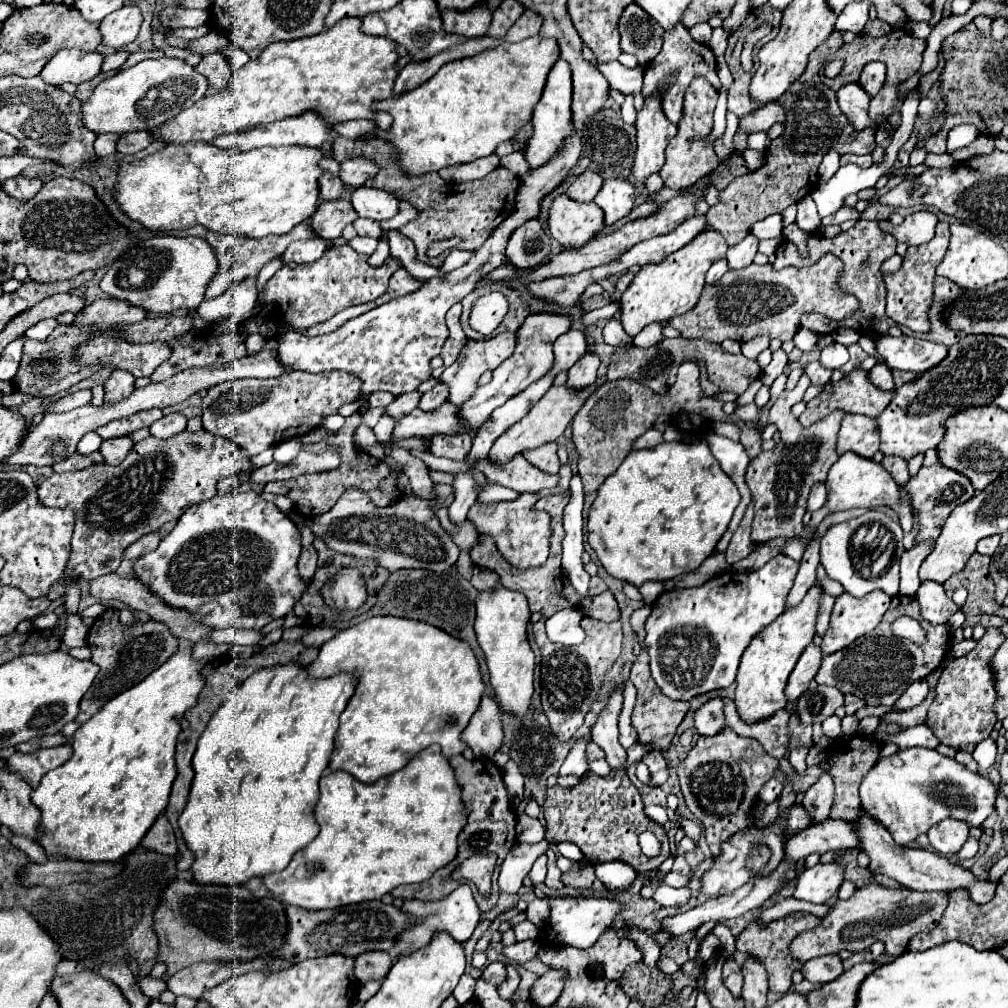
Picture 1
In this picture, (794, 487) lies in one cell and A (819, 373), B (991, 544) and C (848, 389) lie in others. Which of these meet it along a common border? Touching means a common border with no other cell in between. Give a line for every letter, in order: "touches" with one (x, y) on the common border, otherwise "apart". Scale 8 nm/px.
A: touches (808, 376)
B: apart
C: touches (820, 419)

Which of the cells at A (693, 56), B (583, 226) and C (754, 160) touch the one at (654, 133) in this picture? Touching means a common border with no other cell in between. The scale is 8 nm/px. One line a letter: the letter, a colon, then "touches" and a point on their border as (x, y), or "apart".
A: touches (662, 95)
B: apart
C: apart

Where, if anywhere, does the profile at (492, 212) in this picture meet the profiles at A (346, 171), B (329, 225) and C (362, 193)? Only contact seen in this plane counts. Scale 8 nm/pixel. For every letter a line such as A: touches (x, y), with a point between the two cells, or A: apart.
A: touches (367, 159)
B: apart
C: touches (383, 189)

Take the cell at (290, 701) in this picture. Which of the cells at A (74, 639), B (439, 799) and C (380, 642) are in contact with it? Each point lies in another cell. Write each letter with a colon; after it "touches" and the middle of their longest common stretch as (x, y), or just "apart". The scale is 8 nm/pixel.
A: apart
B: touches (313, 838)
C: touches (345, 704)

